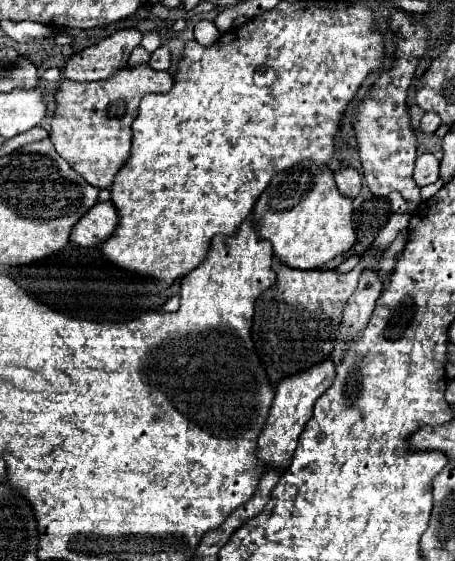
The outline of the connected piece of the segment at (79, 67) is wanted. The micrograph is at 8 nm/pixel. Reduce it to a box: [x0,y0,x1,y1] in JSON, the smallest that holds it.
[65,28,143,82]

